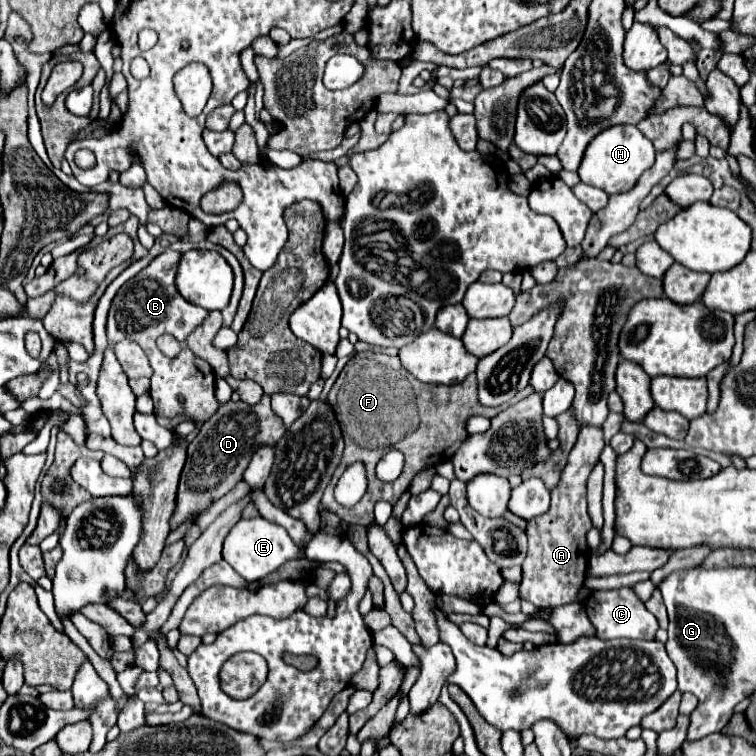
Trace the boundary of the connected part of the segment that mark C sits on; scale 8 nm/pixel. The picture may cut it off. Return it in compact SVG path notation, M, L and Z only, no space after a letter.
M621 587L621 589L609 589L609 591L595 591L593 597L589 597L583 603L589 621L597 629L599 639L617 639L617 637L627 637L627 639L655 639L655 633L659 629L657 619L647 611L647 607L637 599L631 587Z

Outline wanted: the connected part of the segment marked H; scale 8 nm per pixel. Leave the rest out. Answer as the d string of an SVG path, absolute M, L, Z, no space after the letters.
M617 125L601 131L601 135L597 135L593 143L589 143L585 159L579 167L579 177L587 185L603 189L607 195L617 195L631 191L637 185L643 171L647 171L653 165L653 161L653 143L649 143L649 139L635 125Z

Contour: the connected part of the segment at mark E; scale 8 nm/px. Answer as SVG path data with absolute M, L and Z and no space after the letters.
M255 517L255 519L241 519L225 537L223 543L223 559L247 581L247 583L255 583L261 581L263 577L271 575L277 567L281 567L287 559L293 557L301 557L301 549L289 539L287 531L277 525L271 523L267 519Z

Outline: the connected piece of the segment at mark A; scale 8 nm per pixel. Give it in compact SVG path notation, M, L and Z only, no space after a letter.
M583 425L575 447L569 453L569 461L563 469L561 483L551 491L551 507L545 515L527 521L529 553L523 563L523 583L519 597L531 601L535 607L559 607L577 601L577 591L585 581L585 567L591 555L585 541L591 529L591 517L587 513L585 485L593 465L599 461L603 449L603 427Z

